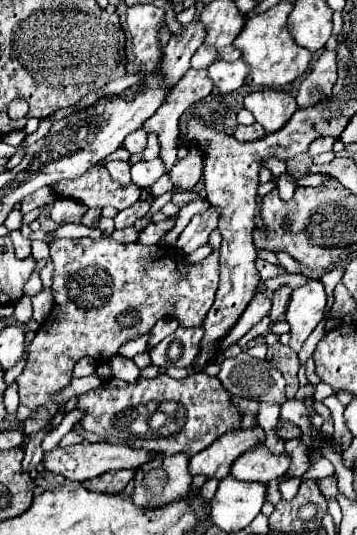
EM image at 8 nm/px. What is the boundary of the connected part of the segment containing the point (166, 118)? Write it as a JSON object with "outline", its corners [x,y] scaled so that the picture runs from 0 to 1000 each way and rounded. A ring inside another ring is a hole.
{"outline":[[[529,127],[529,135],[473,172],[451,202],[401,232],[412,247],[440,247],[451,269],[451,295],[479,314],[496,303],[496,262],[501,262],[501,221],[552,187],[585,179],[597,153],[574,142],[574,131]]]}

